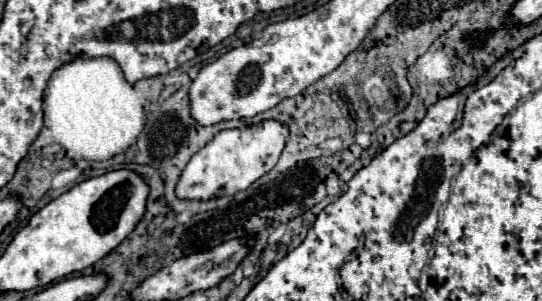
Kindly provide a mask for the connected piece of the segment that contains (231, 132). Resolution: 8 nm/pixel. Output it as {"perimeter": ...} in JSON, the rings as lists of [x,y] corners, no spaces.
{"perimeter":[[[269,119],[257,125],[241,127],[241,129],[225,129],[207,143],[201,151],[197,151],[187,167],[181,173],[177,183],[177,197],[181,199],[211,199],[221,195],[233,195],[237,191],[247,189],[253,181],[271,171],[289,139],[289,129],[281,121]]]}

